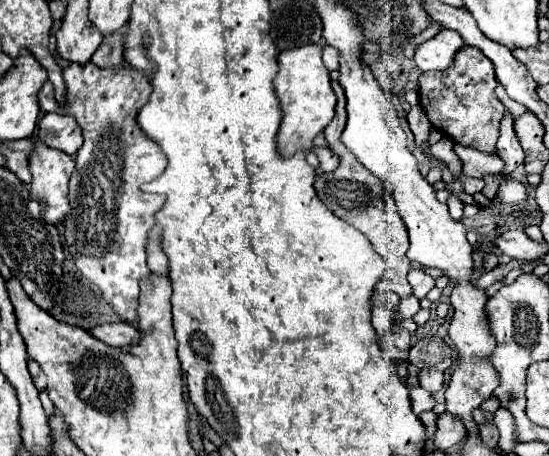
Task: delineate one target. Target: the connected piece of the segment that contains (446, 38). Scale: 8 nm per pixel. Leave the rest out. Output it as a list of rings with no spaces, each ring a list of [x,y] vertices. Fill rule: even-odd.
[[[441,30],[431,40],[423,42],[415,52],[415,64],[421,72],[447,70],[453,64],[455,54],[465,46],[463,38],[453,30]]]

